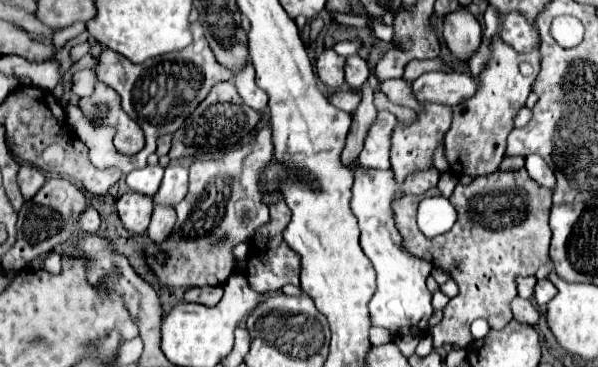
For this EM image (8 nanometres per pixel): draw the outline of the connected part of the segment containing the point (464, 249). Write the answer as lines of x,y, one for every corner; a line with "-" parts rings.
525,169
495,171
487,177
477,177
471,185
459,183
449,199
459,217
451,231
431,239
417,227
419,195
405,195
393,203
395,223
407,251
449,271
459,285
459,295
447,303
443,309
445,317
431,329
435,349
445,343
467,347
473,341
469,325
479,317
487,319
491,329
503,329
513,319
509,303
517,295
515,277
535,275
541,265
549,263
551,229
547,215
551,195
545,187
537,187

